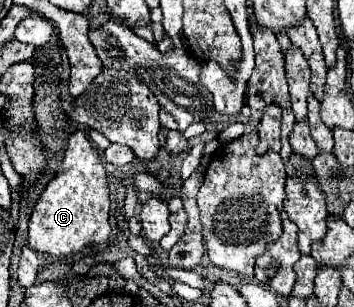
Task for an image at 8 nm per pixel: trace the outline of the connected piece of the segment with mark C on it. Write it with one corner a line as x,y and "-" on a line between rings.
76,131
70,135
66,155
52,177
52,181
42,191
32,217
28,231
28,245
34,251
48,253
56,259
68,257
72,253
82,251
90,243
106,243
110,237
110,193
106,171
100,161
98,151
90,143
84,131

